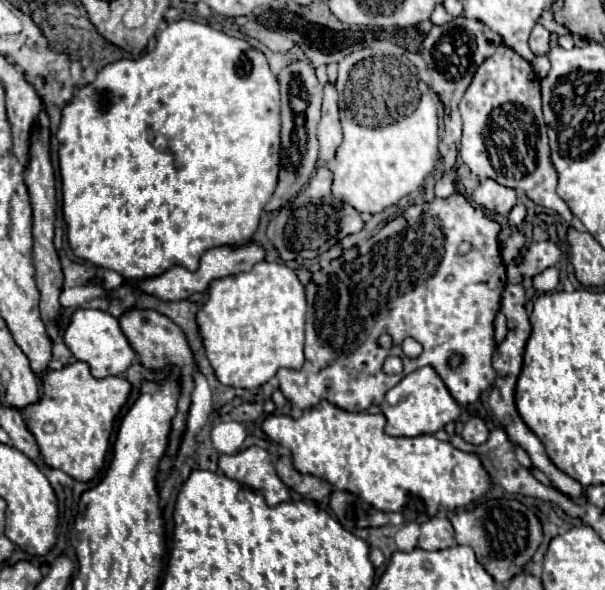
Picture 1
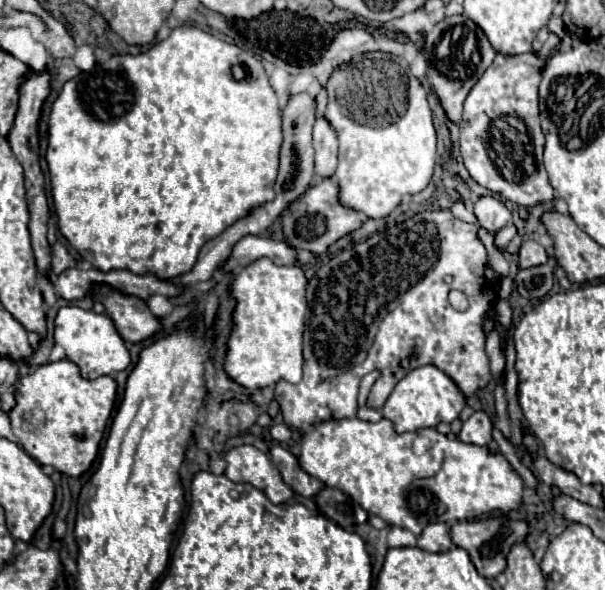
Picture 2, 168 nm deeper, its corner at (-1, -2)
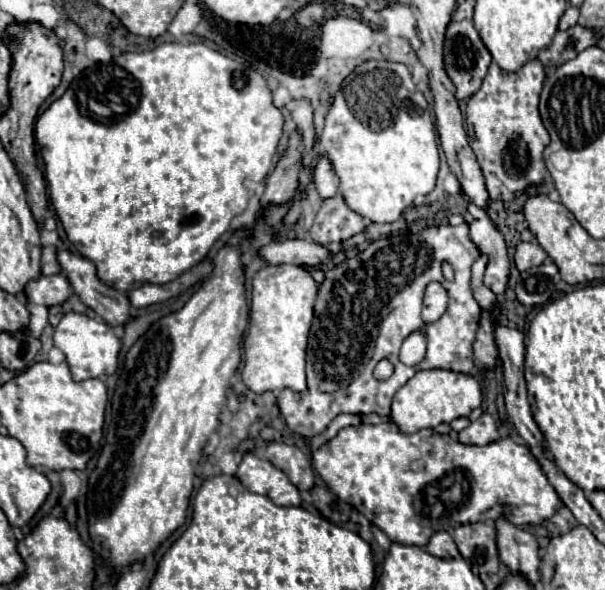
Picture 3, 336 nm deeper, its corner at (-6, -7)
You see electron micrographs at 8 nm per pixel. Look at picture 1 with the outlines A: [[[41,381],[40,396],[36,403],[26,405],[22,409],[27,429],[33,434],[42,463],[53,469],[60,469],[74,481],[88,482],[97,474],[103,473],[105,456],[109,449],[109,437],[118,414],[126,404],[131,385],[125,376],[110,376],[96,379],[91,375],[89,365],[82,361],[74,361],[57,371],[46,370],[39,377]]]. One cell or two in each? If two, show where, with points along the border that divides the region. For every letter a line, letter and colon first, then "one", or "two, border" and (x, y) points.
A: one

